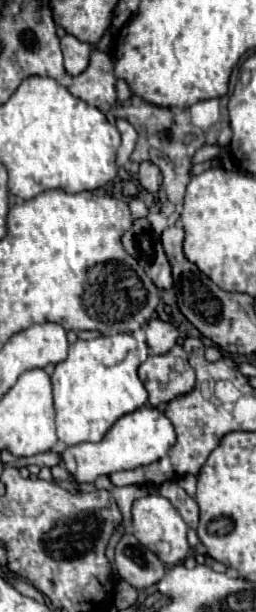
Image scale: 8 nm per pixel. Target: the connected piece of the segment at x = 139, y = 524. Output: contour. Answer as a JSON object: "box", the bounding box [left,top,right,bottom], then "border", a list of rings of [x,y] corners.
{"box":[133,493,189,565],"border":[[[151,493],[147,497],[141,497],[133,503],[133,535],[137,537],[139,543],[149,547],[163,563],[175,565],[183,563],[185,555],[189,553],[189,543],[187,543],[187,525],[177,513],[177,509],[169,503],[169,499],[161,497],[159,493]]]}

